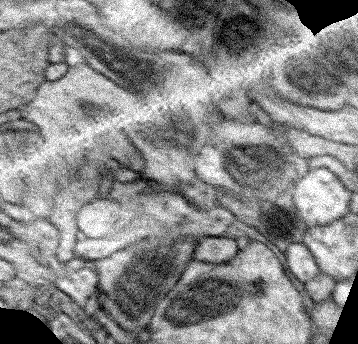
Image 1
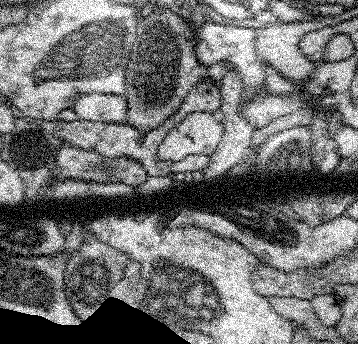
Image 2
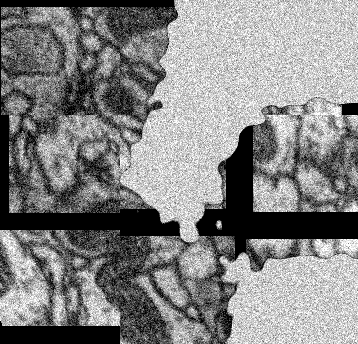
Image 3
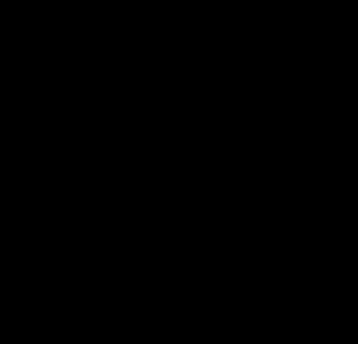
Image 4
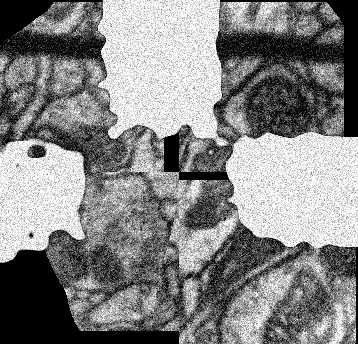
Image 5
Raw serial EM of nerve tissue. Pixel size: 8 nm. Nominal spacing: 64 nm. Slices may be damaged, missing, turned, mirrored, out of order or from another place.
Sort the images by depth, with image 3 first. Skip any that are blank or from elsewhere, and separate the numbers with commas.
3, 2, 1, 5

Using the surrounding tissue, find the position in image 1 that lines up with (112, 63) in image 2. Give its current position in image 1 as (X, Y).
(189, 285)

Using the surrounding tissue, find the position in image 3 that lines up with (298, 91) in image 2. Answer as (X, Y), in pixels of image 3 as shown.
(67, 114)

